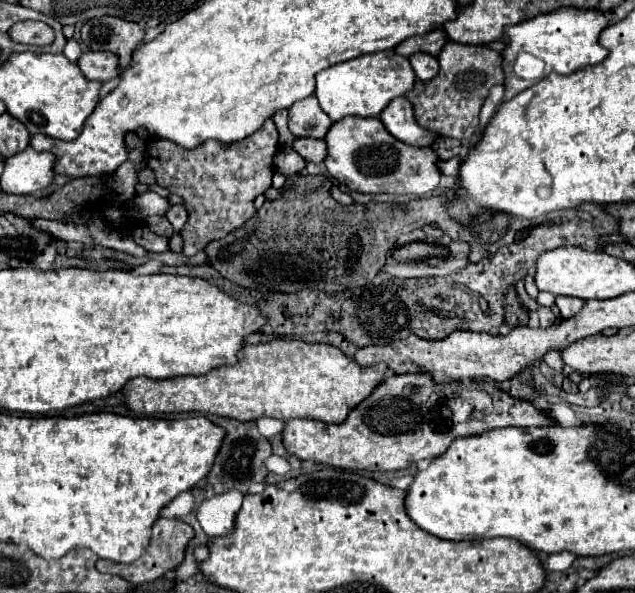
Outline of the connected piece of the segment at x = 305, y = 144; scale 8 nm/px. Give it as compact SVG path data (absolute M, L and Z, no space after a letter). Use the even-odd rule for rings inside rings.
M294 139L292 149L304 157L306 161L324 161L326 159L326 143L322 139Z

